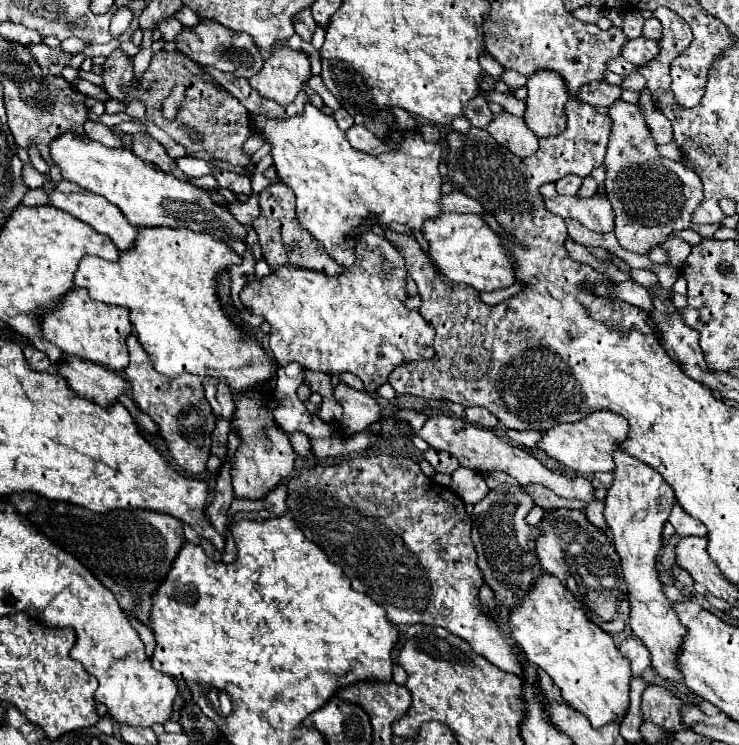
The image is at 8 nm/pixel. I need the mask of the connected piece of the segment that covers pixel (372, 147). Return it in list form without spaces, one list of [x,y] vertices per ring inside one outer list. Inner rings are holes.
[[[352,126],[346,130],[348,142],[352,144],[352,148],[368,152],[368,154],[382,154],[386,150],[384,142],[380,138],[376,138],[370,130],[366,130],[364,126]]]

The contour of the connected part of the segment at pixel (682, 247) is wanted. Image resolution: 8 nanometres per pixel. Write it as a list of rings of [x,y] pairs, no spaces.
[[[670,238],[662,244],[662,248],[668,252],[668,256],[670,256],[668,264],[674,266],[674,268],[682,268],[688,254],[690,254],[690,244],[684,242],[682,238]]]

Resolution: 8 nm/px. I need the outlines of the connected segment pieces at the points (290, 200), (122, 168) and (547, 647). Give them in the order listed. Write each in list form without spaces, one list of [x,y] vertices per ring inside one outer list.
[[[278,182],[276,189],[272,192],[269,187],[269,194],[259,195],[260,216],[252,222],[254,232],[258,234],[264,258],[270,266],[272,272],[276,272],[278,268],[292,264],[298,268],[308,268],[314,272],[324,272],[326,276],[340,276],[344,272],[344,268],[332,260],[332,256],[328,256],[328,252],[324,252],[324,246],[316,244],[316,240],[312,240],[312,236],[308,236],[308,232],[304,232],[304,228],[300,228],[298,216],[296,216],[296,198],[294,192]]]
[[[66,132],[50,144],[50,154],[60,168],[64,180],[82,186],[94,194],[104,196],[116,204],[128,222],[136,228],[188,228],[192,232],[204,232],[216,236],[216,240],[244,240],[246,228],[220,204],[210,198],[210,192],[190,182],[164,174],[154,164],[144,162],[128,148],[108,148],[86,136]]]
[[[540,574],[528,596],[510,610],[510,628],[524,658],[548,672],[562,690],[562,698],[584,712],[592,728],[624,720],[630,704],[630,660],[618,652],[610,634],[586,618],[572,592],[556,576]]]

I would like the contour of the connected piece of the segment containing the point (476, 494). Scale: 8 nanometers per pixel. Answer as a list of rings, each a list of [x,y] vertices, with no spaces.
[[[458,468],[452,474],[452,486],[450,486],[466,504],[478,504],[488,492],[488,484],[480,472],[474,472],[470,468]]]

